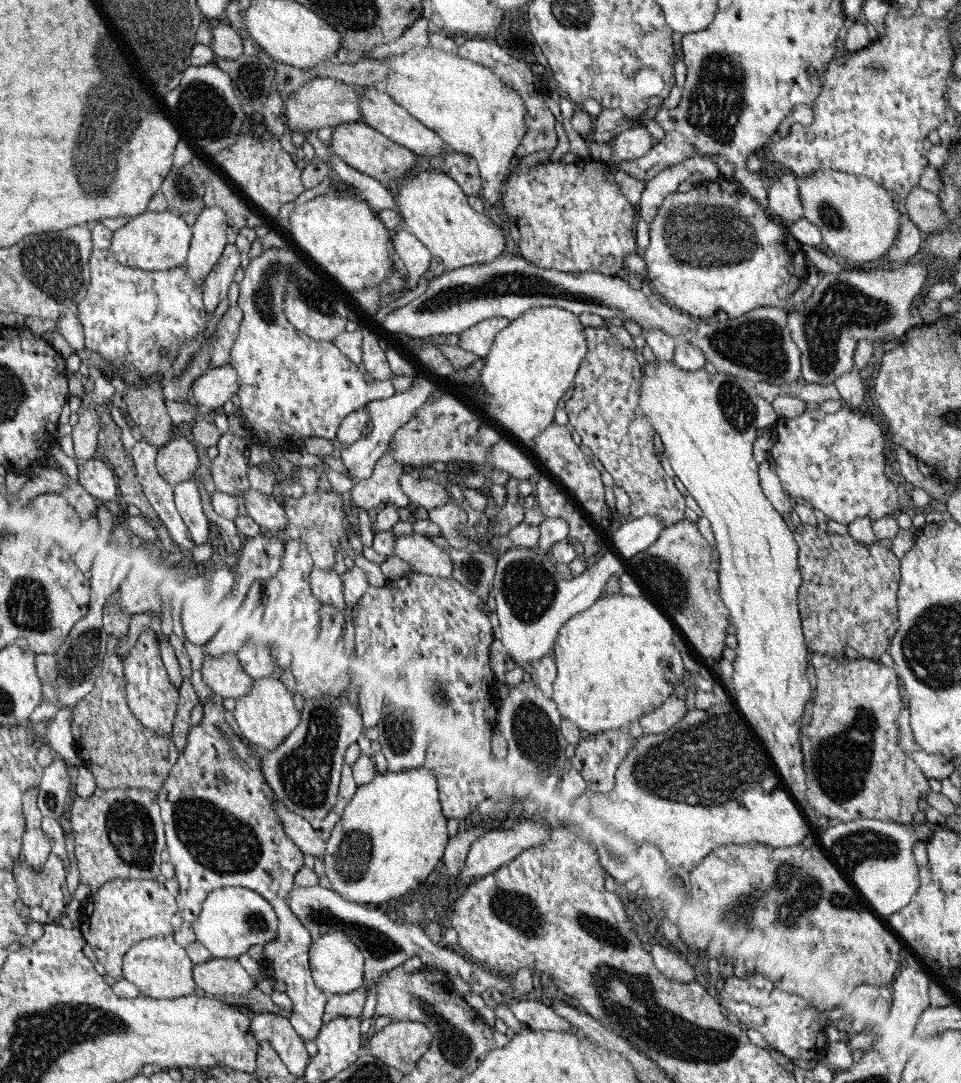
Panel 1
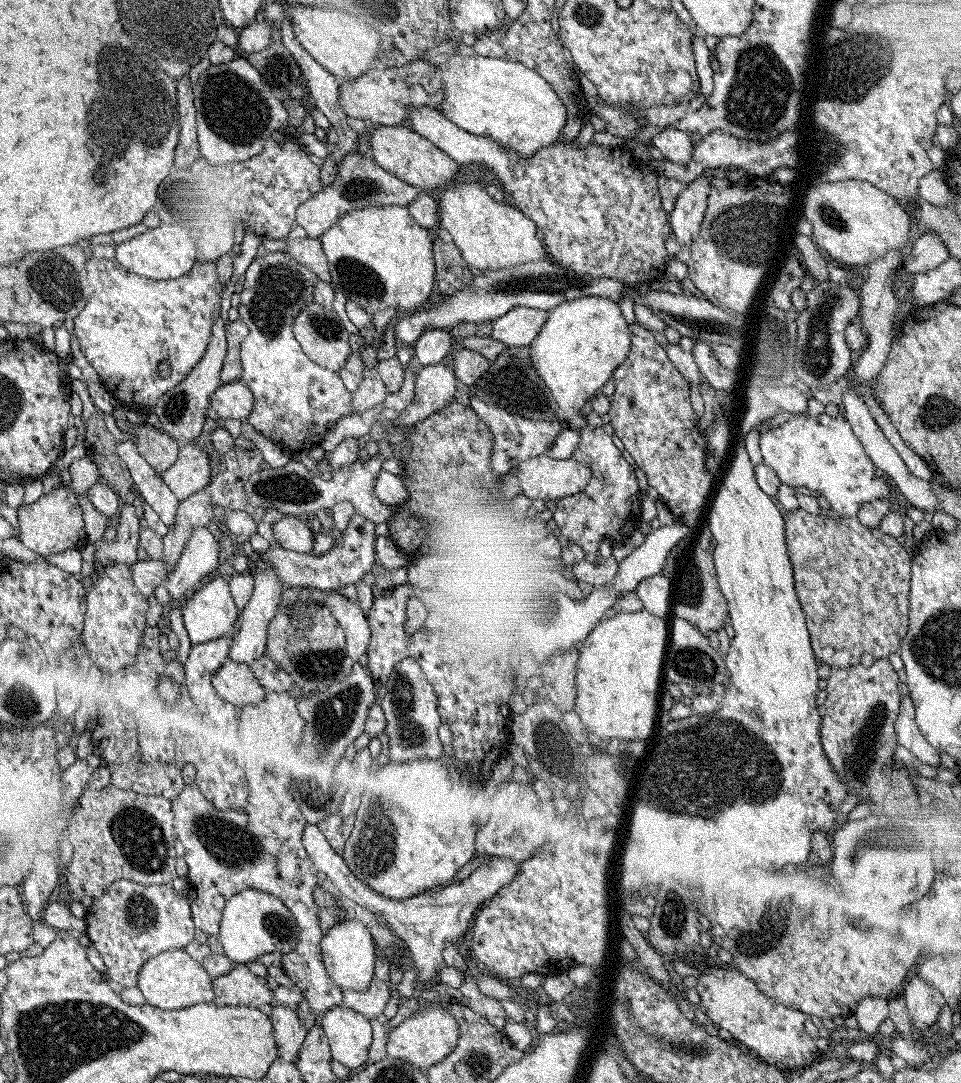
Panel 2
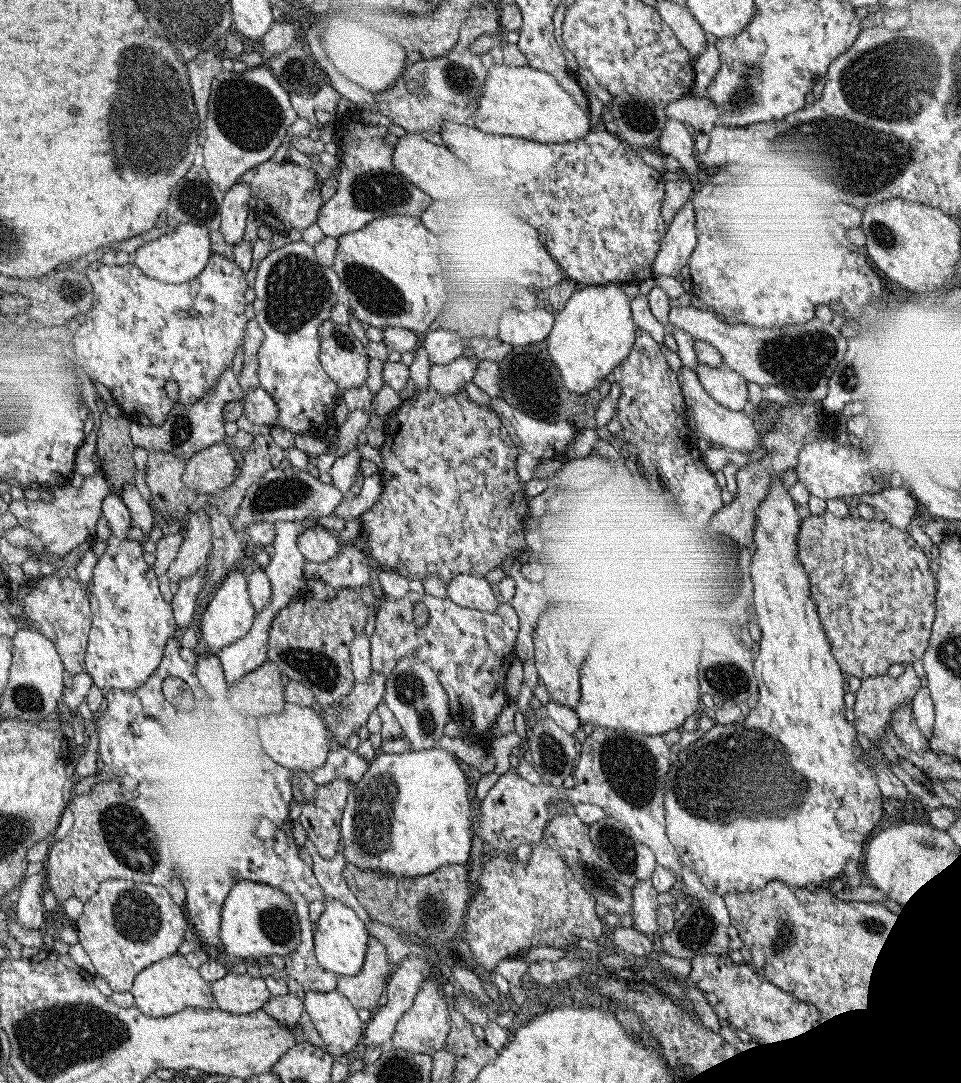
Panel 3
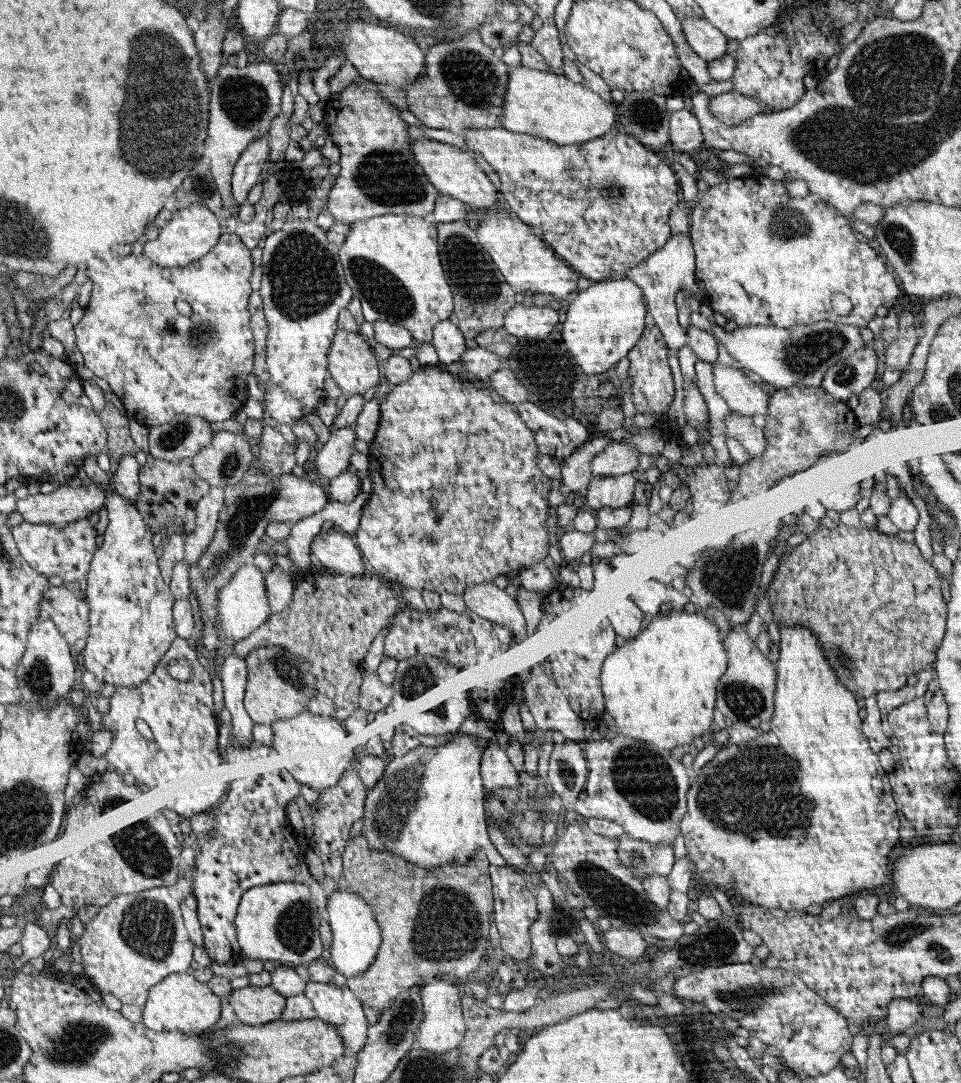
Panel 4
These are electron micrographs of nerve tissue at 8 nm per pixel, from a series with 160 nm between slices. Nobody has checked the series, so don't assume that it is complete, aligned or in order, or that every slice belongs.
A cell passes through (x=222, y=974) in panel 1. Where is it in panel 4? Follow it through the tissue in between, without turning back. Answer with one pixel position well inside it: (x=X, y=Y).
(x=253, y=1005)

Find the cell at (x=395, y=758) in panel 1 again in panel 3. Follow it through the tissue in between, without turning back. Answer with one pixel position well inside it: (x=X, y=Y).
(x=413, y=691)

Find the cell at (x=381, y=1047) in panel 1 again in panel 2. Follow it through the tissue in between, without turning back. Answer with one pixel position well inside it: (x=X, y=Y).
(x=428, y=1037)

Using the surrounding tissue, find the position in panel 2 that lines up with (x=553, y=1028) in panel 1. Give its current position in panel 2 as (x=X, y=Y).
(x=575, y=1040)

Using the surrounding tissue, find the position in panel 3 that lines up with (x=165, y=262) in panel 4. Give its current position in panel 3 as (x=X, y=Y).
(x=170, y=273)

